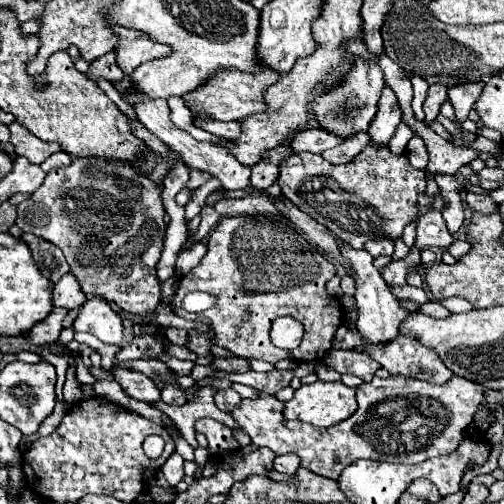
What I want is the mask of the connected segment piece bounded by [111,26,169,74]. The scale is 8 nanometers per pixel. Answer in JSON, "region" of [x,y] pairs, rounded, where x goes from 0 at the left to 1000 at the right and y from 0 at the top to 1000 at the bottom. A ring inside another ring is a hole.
{"region":[[[224,52],[220,60],[224,60],[224,67],[236,71],[228,107],[232,107],[232,131],[248,147],[264,143],[284,123],[335,111],[335,91],[304,87],[296,75],[280,71],[280,63],[264,63],[264,60],[252,60],[240,52]]]}

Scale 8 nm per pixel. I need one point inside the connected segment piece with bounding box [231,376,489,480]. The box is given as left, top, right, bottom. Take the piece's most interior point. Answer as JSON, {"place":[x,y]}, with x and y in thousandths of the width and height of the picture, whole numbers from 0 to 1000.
{"place":[794,835]}

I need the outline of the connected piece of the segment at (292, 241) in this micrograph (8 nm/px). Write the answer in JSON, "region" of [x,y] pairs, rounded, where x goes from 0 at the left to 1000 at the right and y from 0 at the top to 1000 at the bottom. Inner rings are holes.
{"region":[[[446,429],[419,460],[411,492],[403,516],[355,556],[343,591],[343,619],[351,627],[389,635],[387,621],[363,615],[359,595],[371,579],[399,575],[431,591],[419,615],[391,623],[391,635],[415,635],[427,663],[423,683],[470,706],[514,710],[534,722],[562,710],[621,718],[645,706],[681,631],[677,607],[645,575],[649,556],[665,548],[665,528],[581,448],[538,429]],[[554,627],[581,627],[605,647],[597,683],[577,698],[542,687],[534,671],[538,639]]]}

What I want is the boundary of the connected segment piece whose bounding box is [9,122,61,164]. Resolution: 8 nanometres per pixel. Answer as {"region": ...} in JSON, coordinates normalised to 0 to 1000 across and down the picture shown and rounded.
{"region":[[[34,242],[18,246],[18,262],[22,262],[18,282],[30,290],[30,306],[54,313],[62,325],[85,325],[101,306],[121,298],[113,294],[113,286],[89,286]]]}

